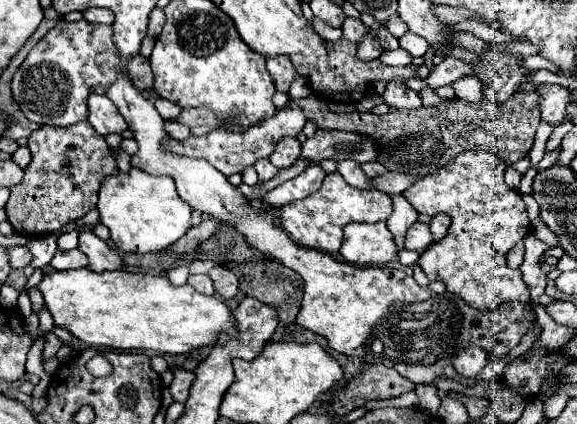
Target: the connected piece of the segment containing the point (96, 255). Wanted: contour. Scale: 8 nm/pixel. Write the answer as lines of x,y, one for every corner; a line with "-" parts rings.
91,231
79,233
79,249
87,255
89,259
89,267
95,271
107,271
107,269
121,269
123,261
121,257
109,249
109,245
99,239
97,235
93,235

